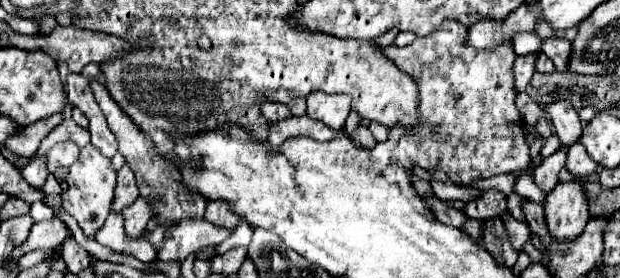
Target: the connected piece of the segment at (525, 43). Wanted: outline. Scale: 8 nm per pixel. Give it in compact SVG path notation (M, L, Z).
M518 33L512 41L512 47L518 55L526 55L526 53L532 53L532 51L540 51L542 39L536 33Z

